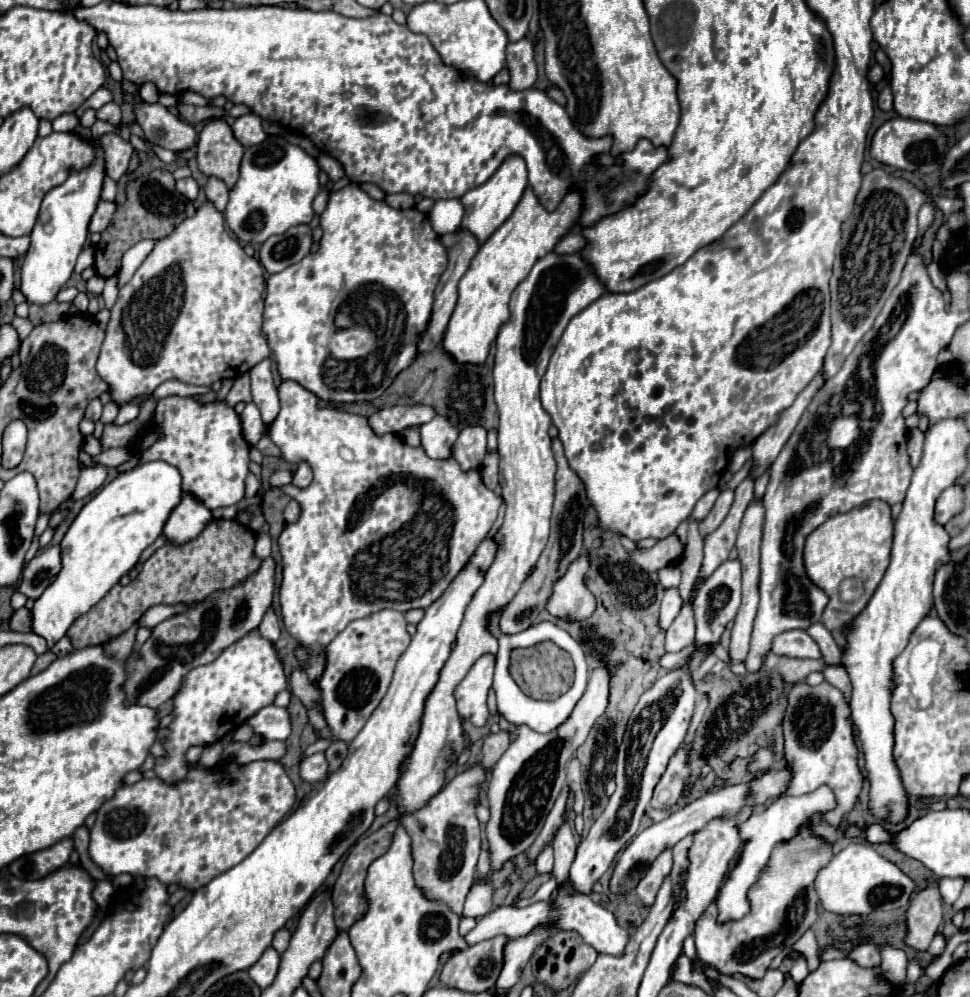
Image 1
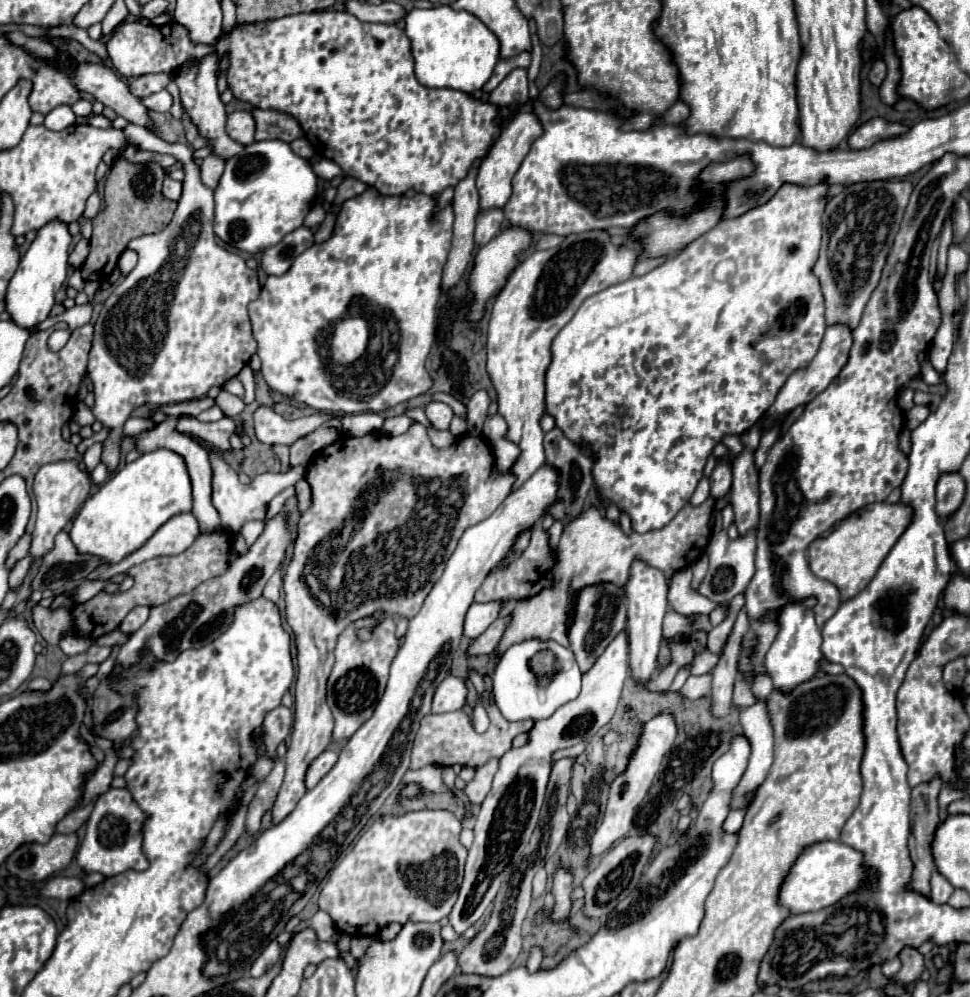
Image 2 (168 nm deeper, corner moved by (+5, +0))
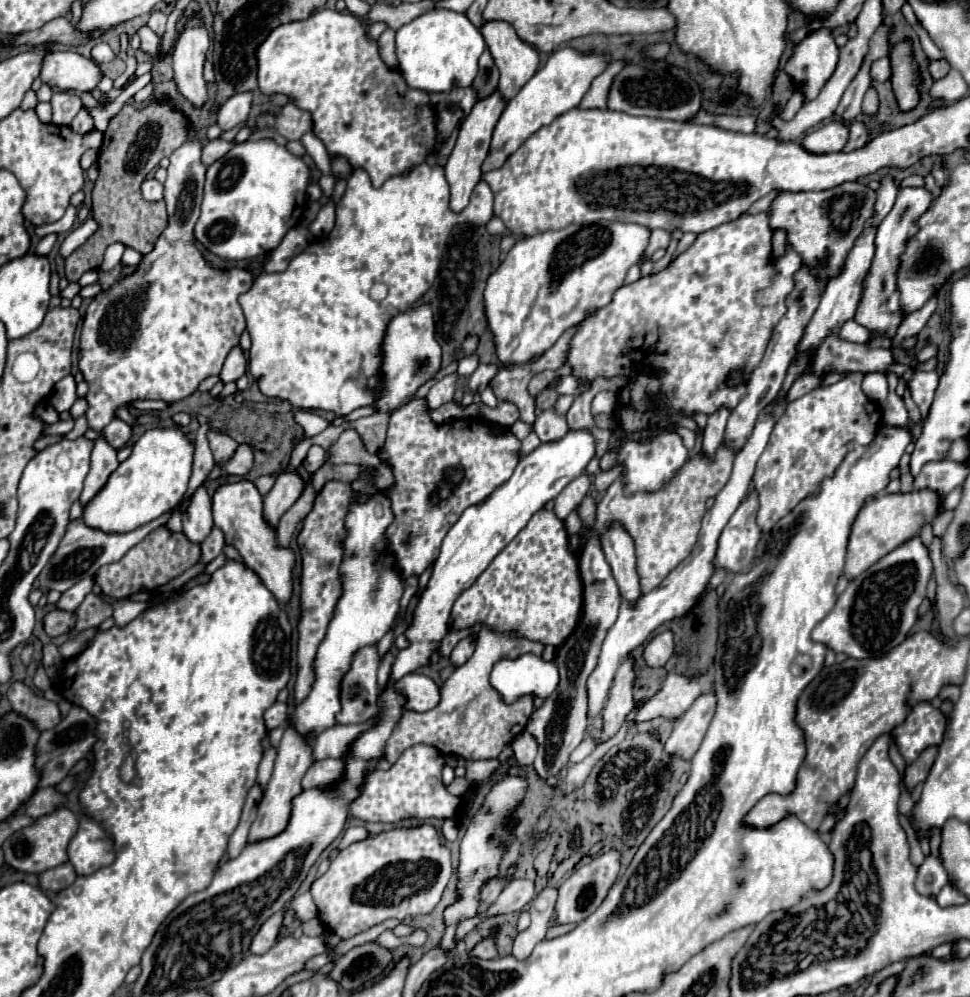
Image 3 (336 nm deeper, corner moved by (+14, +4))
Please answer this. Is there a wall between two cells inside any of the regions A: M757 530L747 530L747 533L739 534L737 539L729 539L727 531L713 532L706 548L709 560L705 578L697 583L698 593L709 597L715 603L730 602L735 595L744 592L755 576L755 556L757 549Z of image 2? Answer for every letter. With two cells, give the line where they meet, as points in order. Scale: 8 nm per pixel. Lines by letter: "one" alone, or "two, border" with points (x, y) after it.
A: one

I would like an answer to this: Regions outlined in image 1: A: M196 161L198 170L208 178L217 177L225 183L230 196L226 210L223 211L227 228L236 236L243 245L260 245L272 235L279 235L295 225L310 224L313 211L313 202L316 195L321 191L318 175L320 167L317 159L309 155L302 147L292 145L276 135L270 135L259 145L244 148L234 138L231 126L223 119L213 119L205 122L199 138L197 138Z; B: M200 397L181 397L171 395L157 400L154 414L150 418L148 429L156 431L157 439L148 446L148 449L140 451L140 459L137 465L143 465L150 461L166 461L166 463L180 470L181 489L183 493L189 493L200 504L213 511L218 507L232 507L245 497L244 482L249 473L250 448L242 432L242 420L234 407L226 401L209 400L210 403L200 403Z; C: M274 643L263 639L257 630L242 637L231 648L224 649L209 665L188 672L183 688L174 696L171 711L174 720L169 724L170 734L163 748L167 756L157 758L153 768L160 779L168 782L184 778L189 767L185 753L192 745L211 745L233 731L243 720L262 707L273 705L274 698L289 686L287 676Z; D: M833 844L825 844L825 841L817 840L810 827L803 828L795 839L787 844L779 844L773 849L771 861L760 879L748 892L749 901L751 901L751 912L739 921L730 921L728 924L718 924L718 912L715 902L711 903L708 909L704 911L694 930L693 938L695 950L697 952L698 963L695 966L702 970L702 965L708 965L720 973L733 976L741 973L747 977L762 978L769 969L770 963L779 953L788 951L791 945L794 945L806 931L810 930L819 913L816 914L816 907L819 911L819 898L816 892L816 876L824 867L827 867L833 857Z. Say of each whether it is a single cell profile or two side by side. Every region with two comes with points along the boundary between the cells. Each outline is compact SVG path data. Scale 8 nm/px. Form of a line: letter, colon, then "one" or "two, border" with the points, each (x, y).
A: two, border (245, 148), (239, 164), (238, 178), (229, 190)
B: one
C: one
D: one

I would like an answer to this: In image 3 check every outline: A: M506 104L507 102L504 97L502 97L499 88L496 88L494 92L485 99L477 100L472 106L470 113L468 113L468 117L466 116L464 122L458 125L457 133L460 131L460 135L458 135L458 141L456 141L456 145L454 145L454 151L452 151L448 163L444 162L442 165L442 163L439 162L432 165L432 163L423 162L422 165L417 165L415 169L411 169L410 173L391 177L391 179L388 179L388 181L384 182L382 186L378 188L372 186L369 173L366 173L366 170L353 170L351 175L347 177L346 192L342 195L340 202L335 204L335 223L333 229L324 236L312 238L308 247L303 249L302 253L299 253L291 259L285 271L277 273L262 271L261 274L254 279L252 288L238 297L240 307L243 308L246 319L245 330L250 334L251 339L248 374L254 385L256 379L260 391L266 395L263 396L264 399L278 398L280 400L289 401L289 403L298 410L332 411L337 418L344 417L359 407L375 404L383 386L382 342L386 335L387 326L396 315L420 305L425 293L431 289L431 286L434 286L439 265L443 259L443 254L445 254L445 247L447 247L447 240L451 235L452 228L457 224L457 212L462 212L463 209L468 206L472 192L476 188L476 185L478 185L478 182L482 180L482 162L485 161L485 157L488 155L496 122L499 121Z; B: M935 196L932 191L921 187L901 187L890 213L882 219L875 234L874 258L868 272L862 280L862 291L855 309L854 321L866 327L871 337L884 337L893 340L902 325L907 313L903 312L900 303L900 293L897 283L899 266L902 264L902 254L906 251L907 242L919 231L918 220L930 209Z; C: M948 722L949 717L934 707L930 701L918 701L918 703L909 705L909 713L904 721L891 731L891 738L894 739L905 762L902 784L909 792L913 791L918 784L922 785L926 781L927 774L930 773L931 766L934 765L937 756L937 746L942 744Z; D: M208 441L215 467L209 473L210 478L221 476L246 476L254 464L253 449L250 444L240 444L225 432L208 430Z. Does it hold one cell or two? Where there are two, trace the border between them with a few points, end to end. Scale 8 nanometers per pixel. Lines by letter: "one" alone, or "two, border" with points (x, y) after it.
A: two, border (443, 165), (444, 175), (449, 185), (448, 206), (456, 212)
B: one
C: two, border (936, 747), (930, 746), (926, 748), (910, 764), (905, 766)
D: two, border (239, 445), (233, 455), (223, 465), (215, 465)

